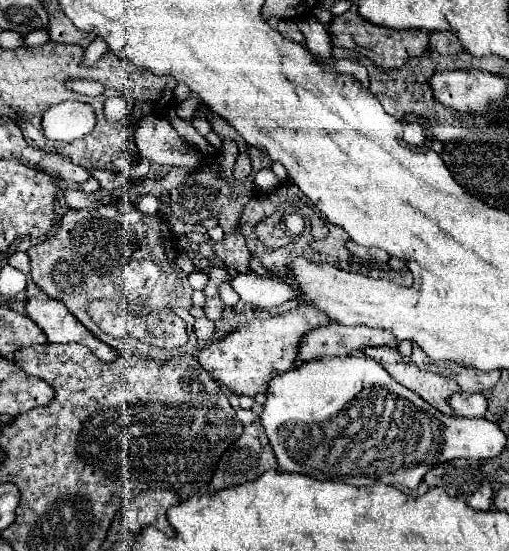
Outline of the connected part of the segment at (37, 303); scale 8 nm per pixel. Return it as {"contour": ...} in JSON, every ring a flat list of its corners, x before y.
{"contour":[[29,278,27,284,27,302,25,302,27,316,45,332,47,342,53,344,67,344,77,342,87,346,99,360,111,362,117,358,117,352,97,340,67,308,63,302,53,300,43,290,39,290,33,280]]}

